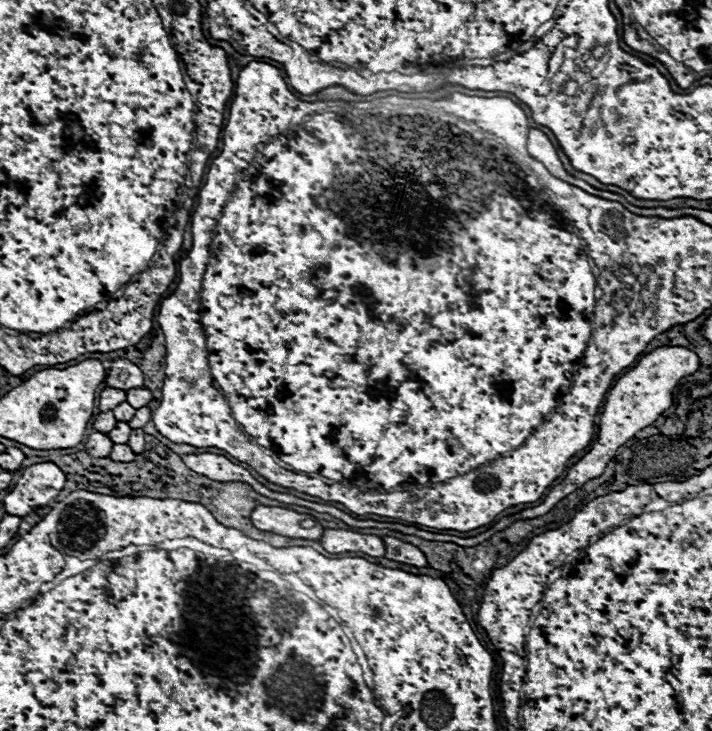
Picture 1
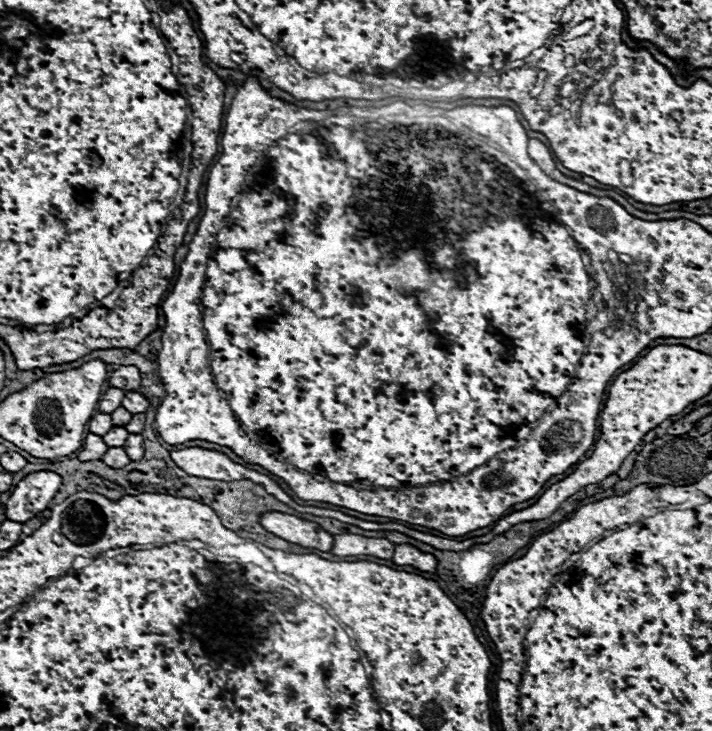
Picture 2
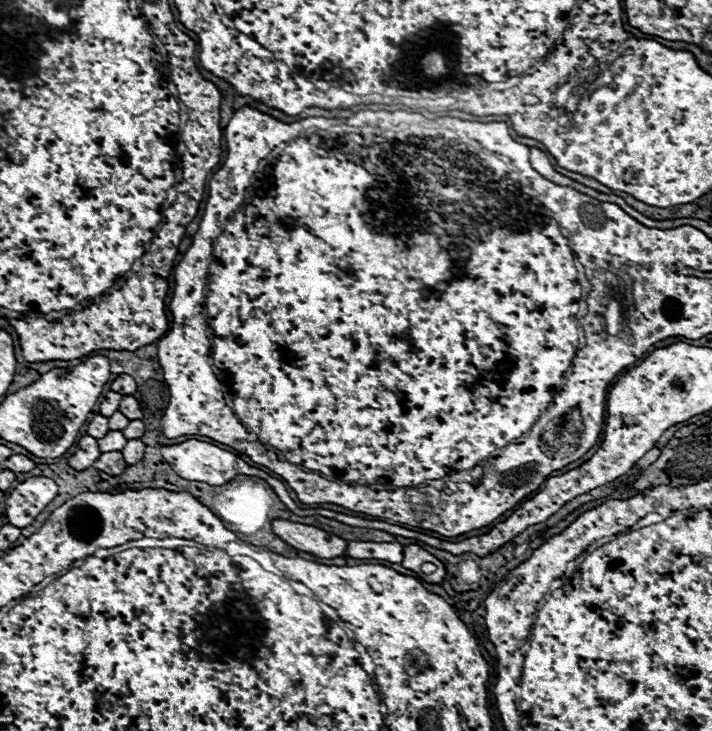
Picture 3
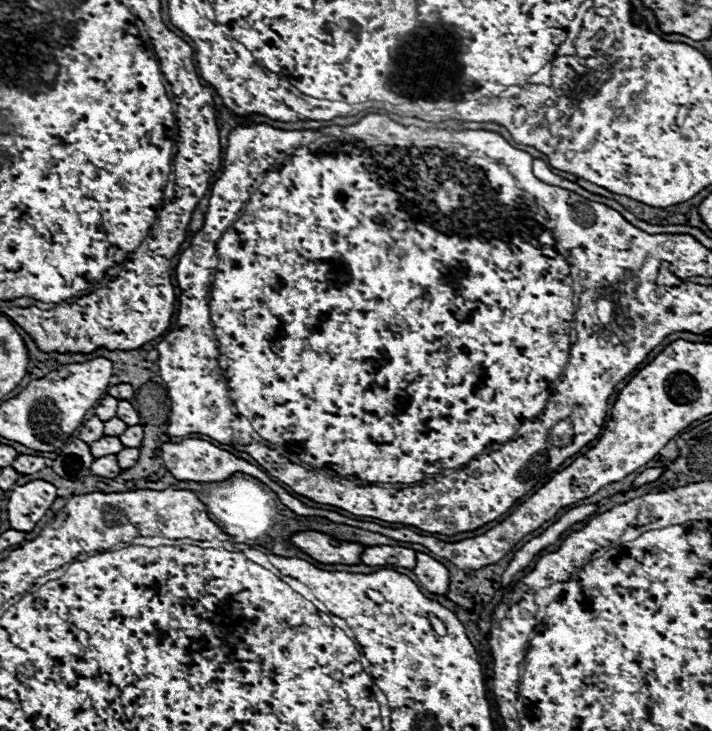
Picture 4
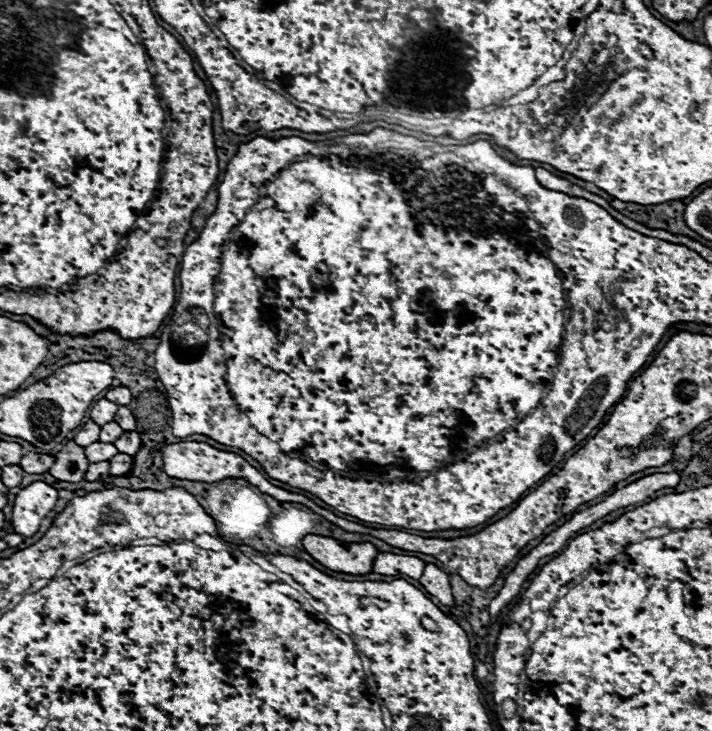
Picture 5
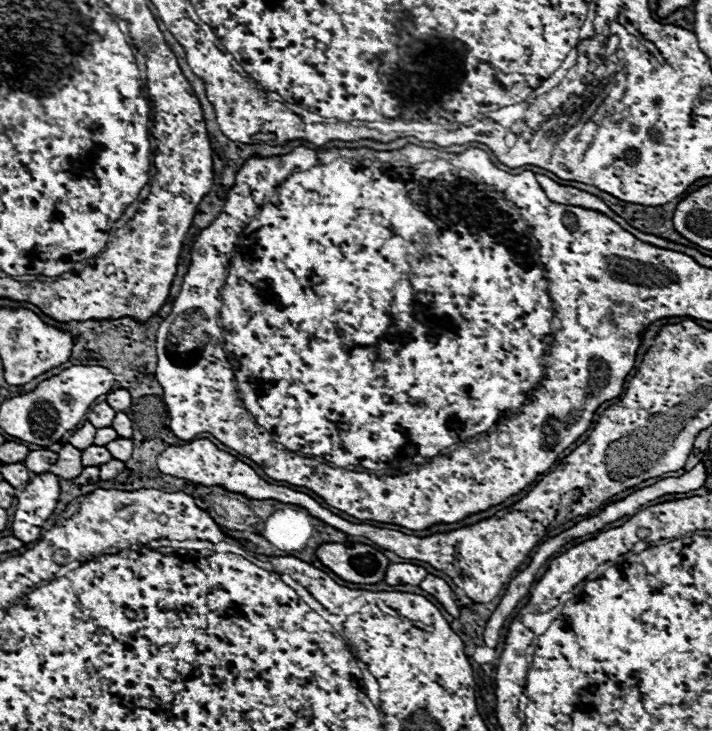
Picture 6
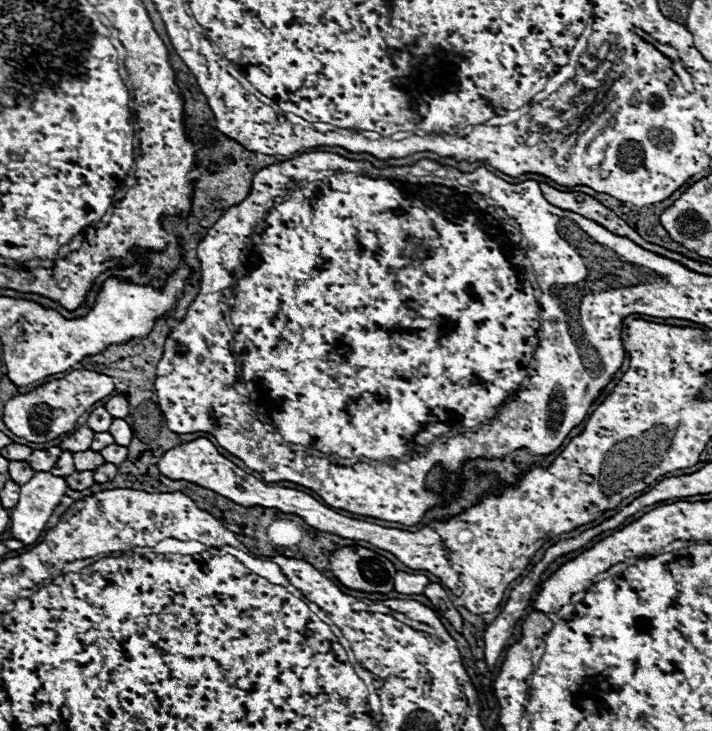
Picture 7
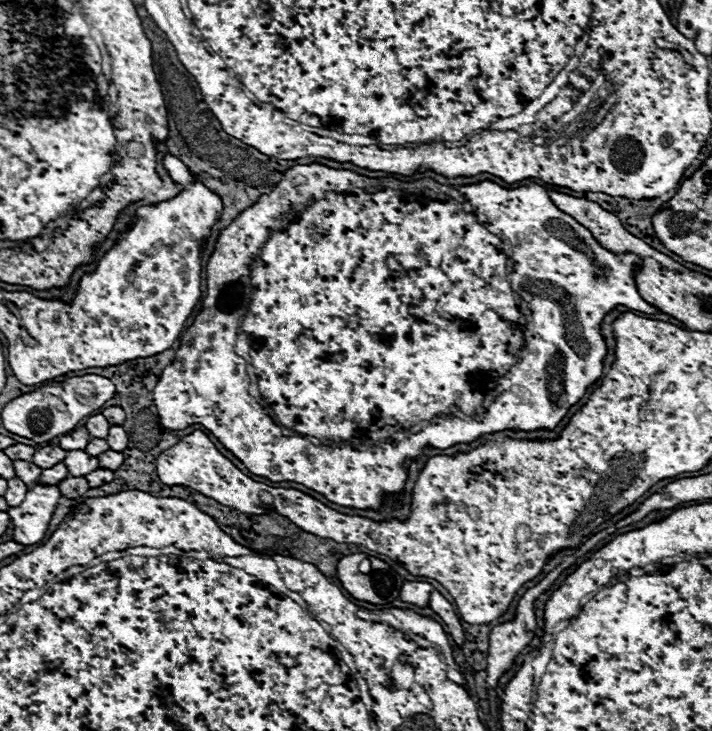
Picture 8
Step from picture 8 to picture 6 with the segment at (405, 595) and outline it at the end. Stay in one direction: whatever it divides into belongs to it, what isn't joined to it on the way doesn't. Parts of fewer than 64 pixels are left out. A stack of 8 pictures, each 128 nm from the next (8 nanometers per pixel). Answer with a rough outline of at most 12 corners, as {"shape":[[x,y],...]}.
{"shape":[[392,562],[386,584],[418,586],[428,572],[416,564]]}

